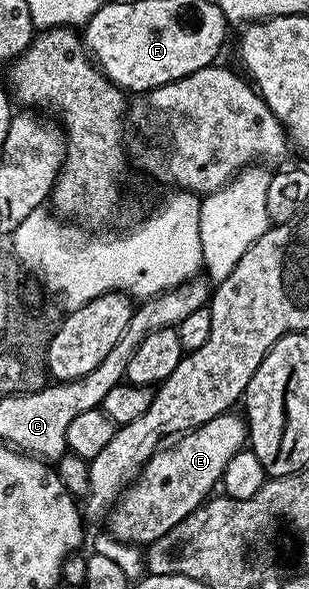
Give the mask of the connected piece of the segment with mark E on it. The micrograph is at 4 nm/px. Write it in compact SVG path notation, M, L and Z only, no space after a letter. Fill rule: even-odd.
M226 413L215 416L202 427L184 432L174 447L162 446L141 466L137 478L121 492L108 516L108 534L122 543L148 545L176 523L188 517L218 490L227 461L242 450L247 439L247 424L240 414ZM145 519L153 519L145 523ZM142 543L142 544L141 544Z

